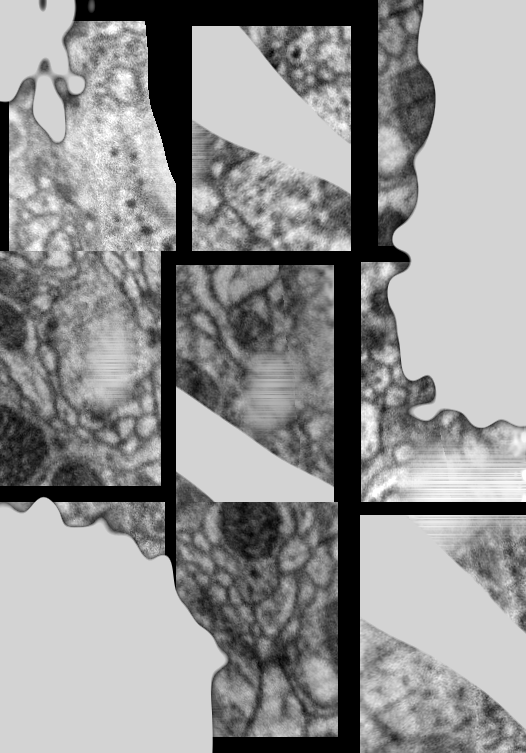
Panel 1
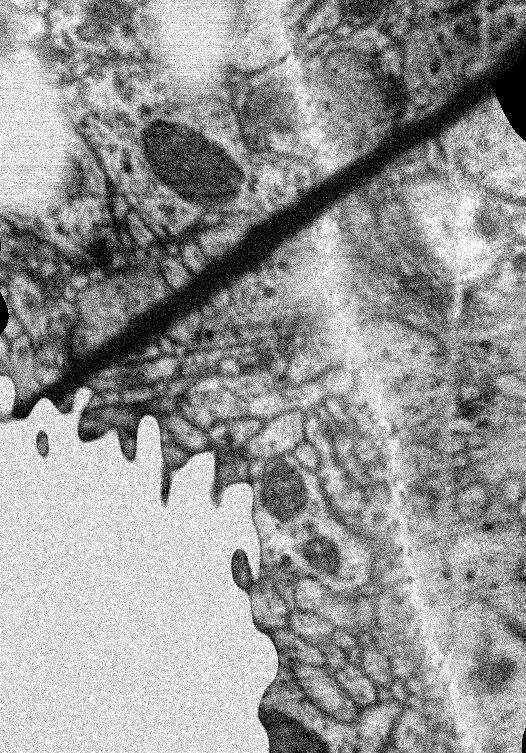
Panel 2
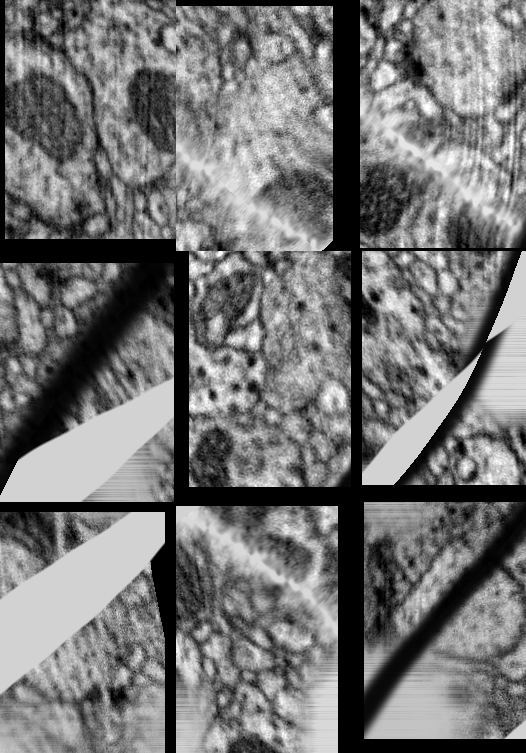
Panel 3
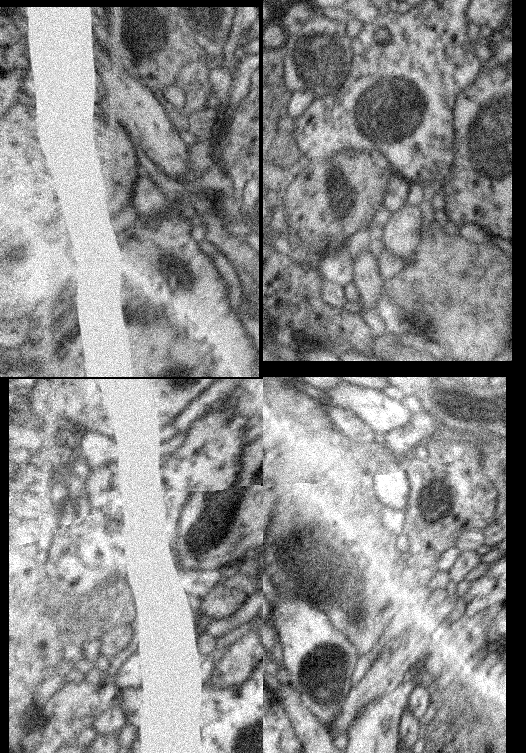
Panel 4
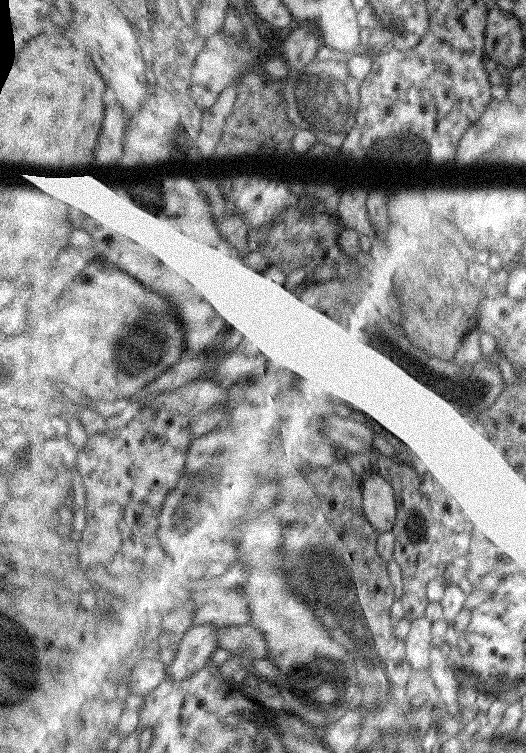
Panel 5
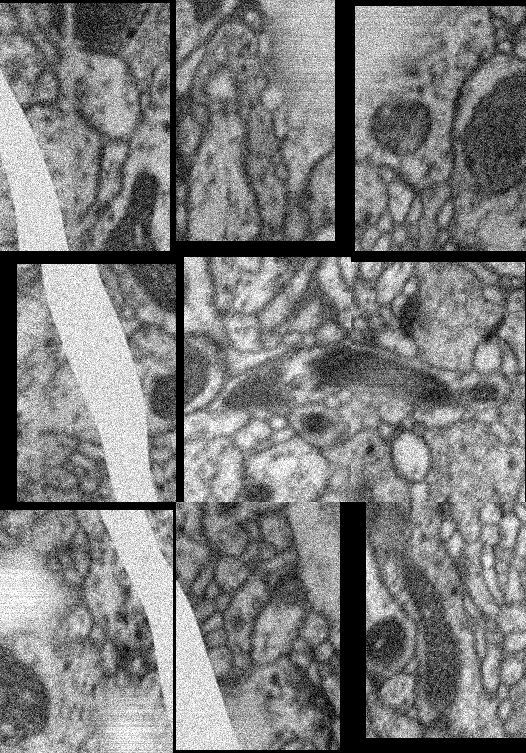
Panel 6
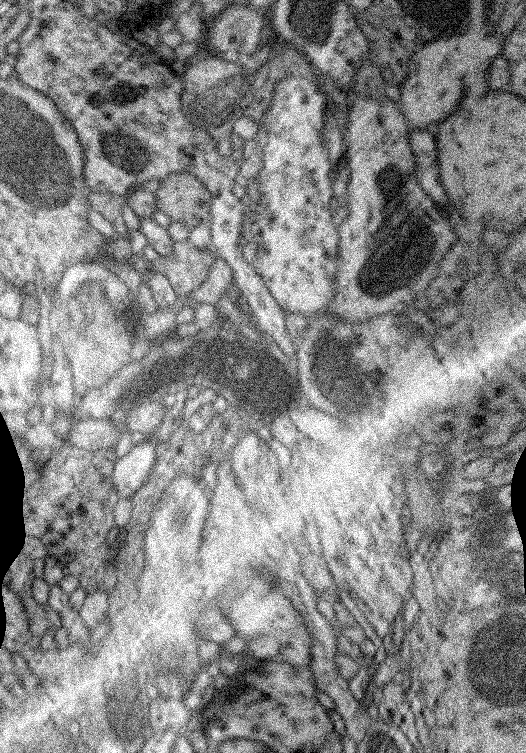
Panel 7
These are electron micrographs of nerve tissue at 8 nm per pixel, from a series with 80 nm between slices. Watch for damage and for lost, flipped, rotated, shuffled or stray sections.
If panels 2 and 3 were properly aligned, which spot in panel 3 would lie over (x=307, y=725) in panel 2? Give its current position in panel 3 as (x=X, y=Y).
(x=285, y=742)

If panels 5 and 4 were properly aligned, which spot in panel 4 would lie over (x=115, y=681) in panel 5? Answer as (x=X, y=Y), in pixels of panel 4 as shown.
(x=105, y=672)

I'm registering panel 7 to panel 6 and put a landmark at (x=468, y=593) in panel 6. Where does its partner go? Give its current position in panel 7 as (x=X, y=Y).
(x=97, y=639)

